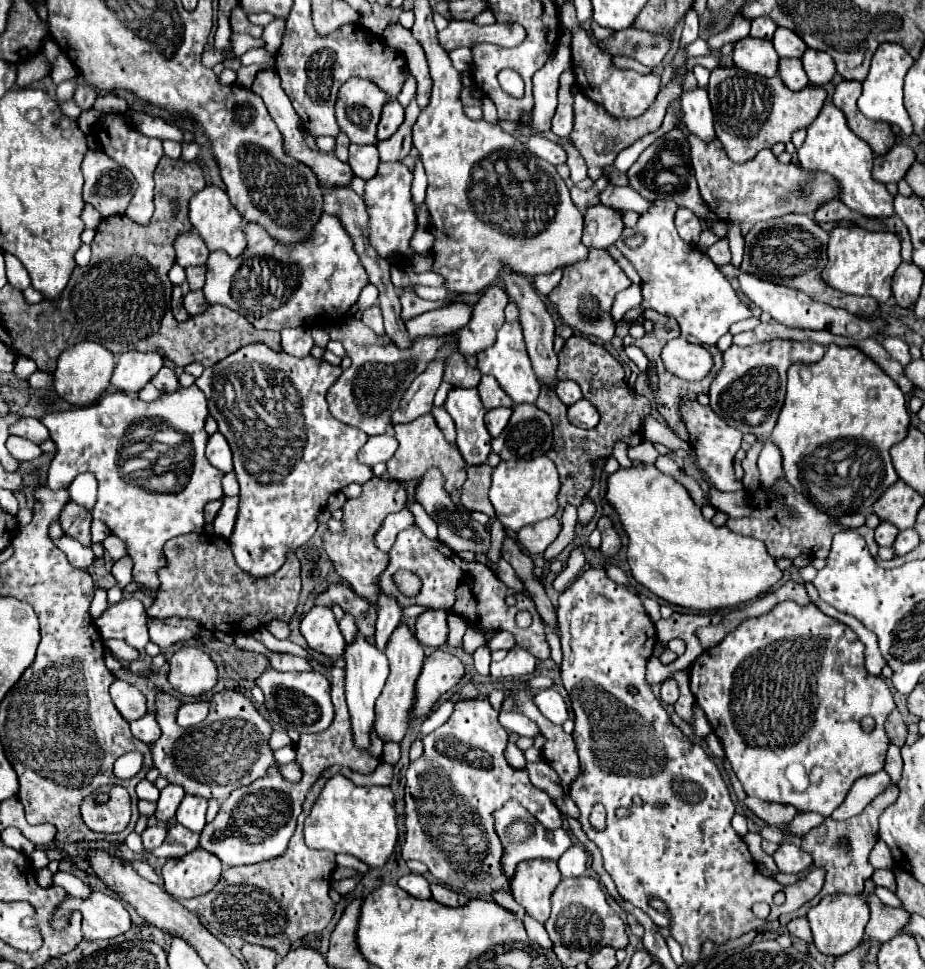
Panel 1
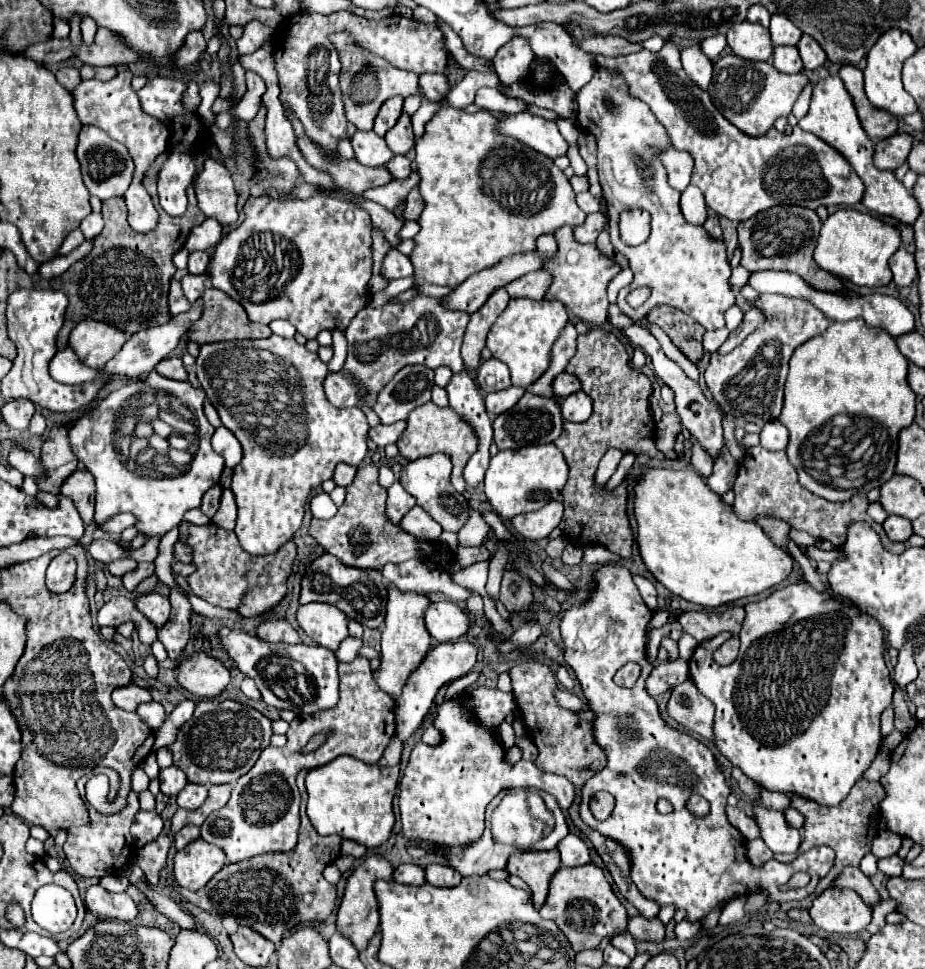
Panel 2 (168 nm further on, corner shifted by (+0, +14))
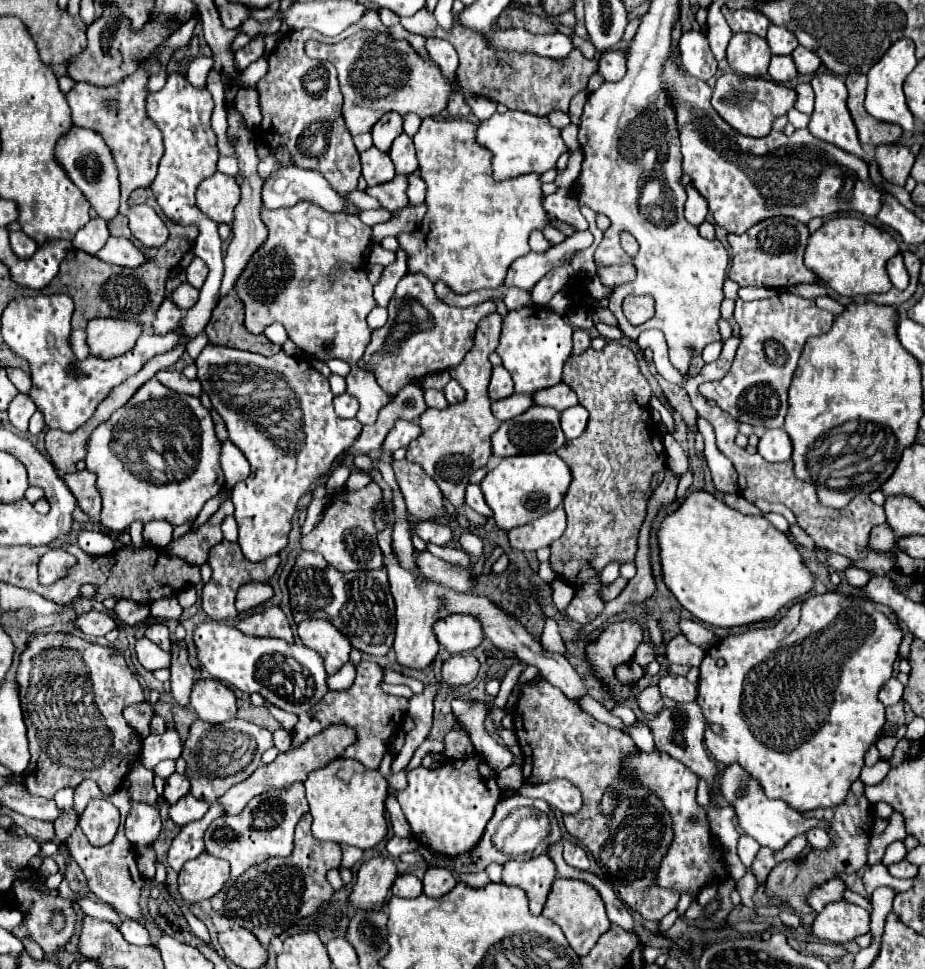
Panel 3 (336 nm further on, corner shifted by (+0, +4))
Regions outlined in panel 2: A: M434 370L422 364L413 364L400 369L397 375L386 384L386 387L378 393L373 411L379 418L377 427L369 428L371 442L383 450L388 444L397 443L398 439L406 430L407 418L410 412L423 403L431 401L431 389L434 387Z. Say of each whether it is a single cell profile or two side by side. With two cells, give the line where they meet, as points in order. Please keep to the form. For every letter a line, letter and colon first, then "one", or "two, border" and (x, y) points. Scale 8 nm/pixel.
A: two, border (406, 420), (401, 419), (389, 424), (379, 424)

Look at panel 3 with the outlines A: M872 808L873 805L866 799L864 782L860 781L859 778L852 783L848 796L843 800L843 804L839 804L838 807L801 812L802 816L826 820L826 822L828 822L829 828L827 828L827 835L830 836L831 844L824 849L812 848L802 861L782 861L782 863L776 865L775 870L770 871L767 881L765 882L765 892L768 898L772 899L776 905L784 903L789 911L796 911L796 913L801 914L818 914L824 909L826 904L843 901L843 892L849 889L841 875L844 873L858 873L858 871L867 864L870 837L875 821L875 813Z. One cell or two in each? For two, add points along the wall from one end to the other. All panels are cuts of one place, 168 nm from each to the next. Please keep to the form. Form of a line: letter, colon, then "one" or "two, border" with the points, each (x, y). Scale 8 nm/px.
A: two, border (840, 876), (836, 875), (820, 883), (806, 897), (806, 901), (815, 912)

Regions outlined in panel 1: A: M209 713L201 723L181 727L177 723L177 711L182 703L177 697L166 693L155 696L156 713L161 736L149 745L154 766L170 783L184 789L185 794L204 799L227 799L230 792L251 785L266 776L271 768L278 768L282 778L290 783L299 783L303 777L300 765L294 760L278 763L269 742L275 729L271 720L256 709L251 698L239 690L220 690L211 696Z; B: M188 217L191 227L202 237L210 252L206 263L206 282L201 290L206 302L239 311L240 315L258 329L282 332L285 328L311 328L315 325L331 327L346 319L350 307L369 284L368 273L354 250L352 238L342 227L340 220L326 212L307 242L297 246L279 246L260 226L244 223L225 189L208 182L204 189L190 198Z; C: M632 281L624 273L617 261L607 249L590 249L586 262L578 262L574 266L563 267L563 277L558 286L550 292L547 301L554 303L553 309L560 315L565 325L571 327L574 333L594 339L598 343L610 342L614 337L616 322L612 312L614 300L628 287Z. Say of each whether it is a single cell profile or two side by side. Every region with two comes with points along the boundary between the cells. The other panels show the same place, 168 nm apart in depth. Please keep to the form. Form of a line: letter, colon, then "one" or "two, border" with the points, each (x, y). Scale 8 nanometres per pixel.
A: one
B: two, border (244, 223), (246, 243), (238, 256), (232, 257), (224, 250), (214, 250), (210, 253)
C: one

